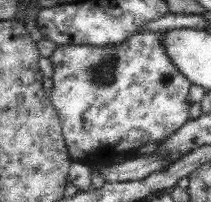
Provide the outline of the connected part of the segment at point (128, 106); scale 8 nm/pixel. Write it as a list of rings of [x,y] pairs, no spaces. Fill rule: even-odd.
[[[140,32],[138,34],[129,36],[120,44],[105,45],[57,45],[56,50],[49,58],[54,66],[54,75],[51,78],[54,82],[49,99],[55,106],[57,115],[59,116],[63,135],[74,163],[82,163],[86,166],[98,165],[101,163],[108,163],[112,154],[119,156],[120,152],[136,151],[142,148],[148,142],[162,142],[168,136],[172,136],[186,121],[190,120],[190,106],[192,105],[188,100],[188,92],[191,87],[191,82],[177,70],[174,63],[169,59],[164,45],[161,43],[161,35],[157,32]]]

